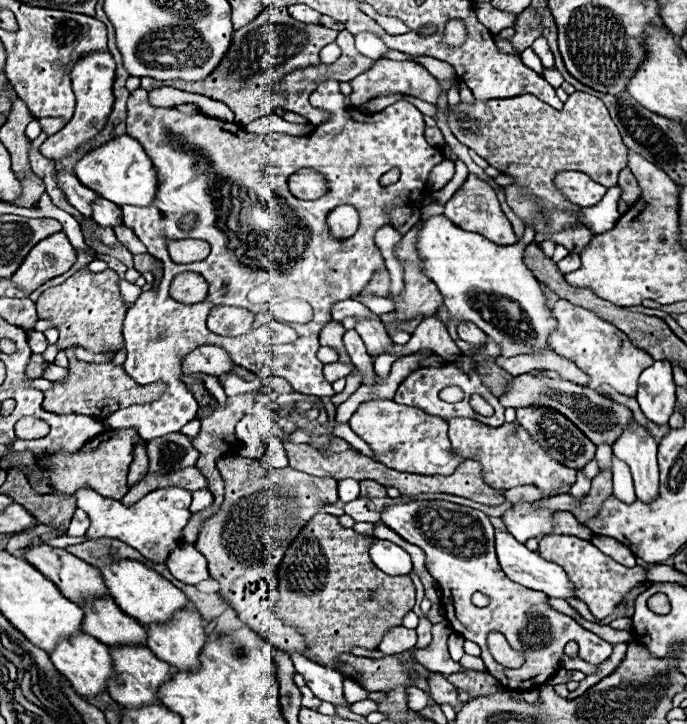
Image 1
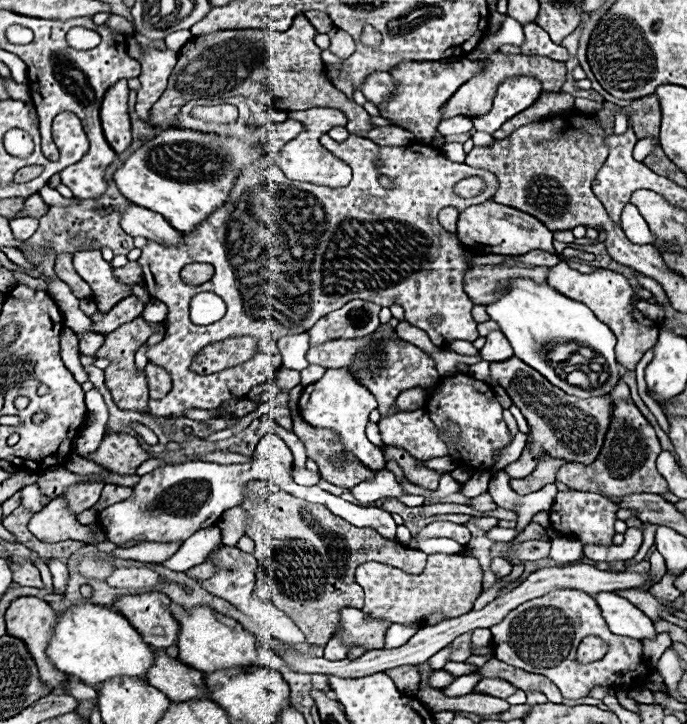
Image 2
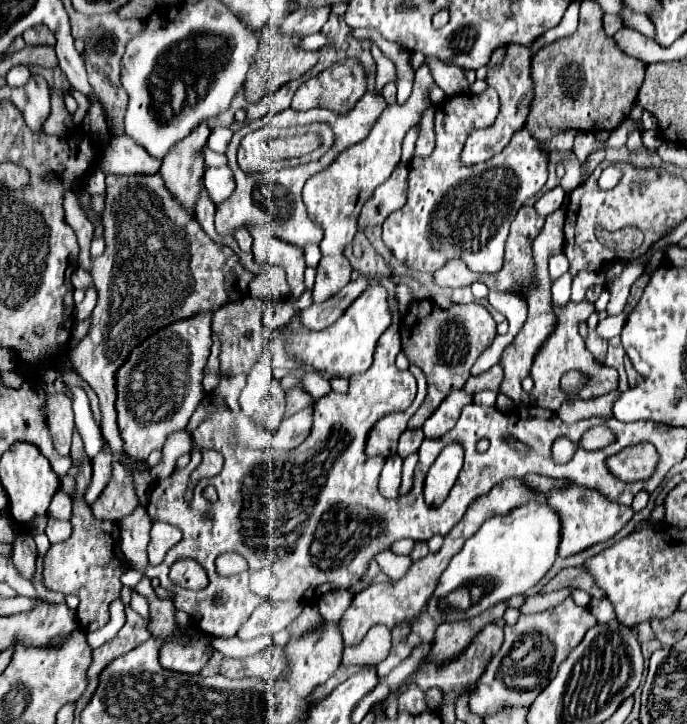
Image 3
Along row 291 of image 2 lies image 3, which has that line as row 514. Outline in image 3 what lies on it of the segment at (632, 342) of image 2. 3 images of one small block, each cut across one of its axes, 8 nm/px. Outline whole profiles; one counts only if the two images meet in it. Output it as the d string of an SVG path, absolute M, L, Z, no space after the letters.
M572 484L568 490L558 490L552 494L552 508L560 518L560 546L558 546L558 556L566 558L572 556L596 542L606 542L612 538L620 528L632 518L634 510L632 506L616 504L606 498L602 498L596 490Z

